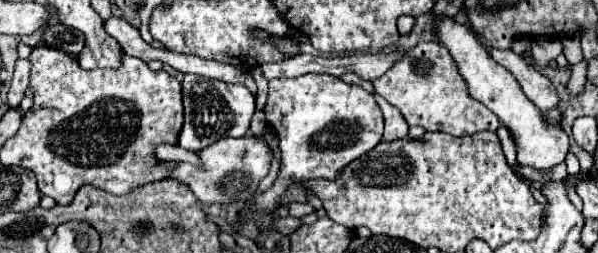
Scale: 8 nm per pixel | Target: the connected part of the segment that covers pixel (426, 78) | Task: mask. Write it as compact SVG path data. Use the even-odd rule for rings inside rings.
M435 40L419 42L415 48L407 50L385 76L373 80L373 86L377 94L399 108L409 126L423 126L427 132L445 132L451 136L475 134L481 130L497 132L499 128L497 116L467 94L467 86L449 52Z

